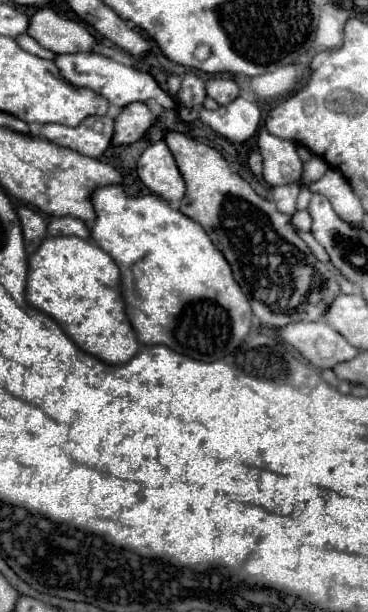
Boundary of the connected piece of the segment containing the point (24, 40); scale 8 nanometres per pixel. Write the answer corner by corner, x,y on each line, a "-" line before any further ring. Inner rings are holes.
21,34
19,38
17,38
17,44
23,48
23,50
27,50
27,52
31,52
31,54
35,54
35,56
39,56
39,58
47,58
47,60
55,60
55,52
51,52
51,50
47,50
47,48
43,48
43,46
39,46
29,34

